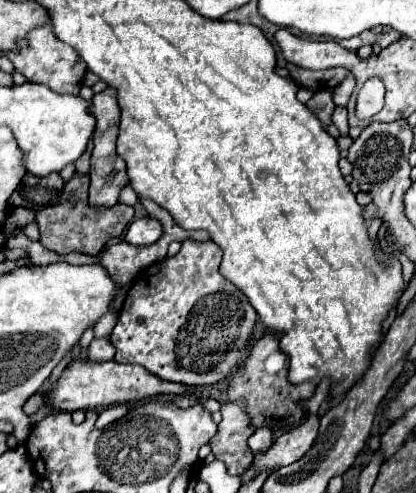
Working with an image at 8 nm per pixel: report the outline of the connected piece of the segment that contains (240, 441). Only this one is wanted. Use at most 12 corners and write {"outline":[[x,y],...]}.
{"outline":[[245,399],[221,407],[223,421],[209,443],[231,475],[253,461],[255,433]]}

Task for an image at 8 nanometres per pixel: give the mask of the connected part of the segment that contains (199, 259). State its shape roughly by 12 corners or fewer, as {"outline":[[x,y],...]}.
{"outline":[[189,239],[141,271],[115,361],[193,387],[247,353],[257,313]]}

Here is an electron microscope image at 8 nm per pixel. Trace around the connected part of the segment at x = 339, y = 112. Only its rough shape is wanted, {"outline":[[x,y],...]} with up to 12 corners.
{"outline":[[336,106],[332,123],[341,135],[349,132],[346,107]]}

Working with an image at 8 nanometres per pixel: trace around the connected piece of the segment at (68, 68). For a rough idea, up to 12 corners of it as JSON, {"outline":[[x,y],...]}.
{"outline":[[51,25],[5,55],[27,81],[79,95],[87,65]]}

